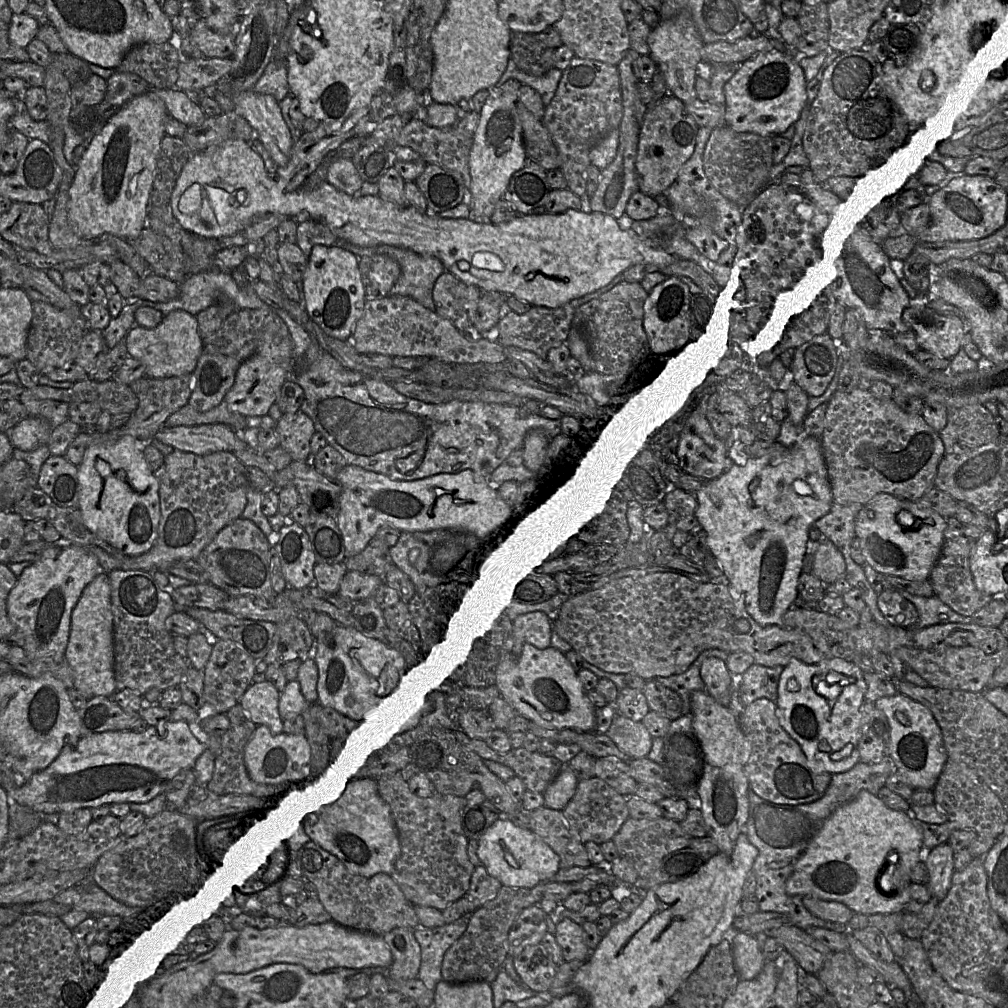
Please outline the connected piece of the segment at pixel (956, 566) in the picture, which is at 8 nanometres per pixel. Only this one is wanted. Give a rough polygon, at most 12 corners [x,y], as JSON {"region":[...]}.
{"region":[[945,540],[928,579],[934,595],[971,617],[993,599],[973,580],[975,541]]}

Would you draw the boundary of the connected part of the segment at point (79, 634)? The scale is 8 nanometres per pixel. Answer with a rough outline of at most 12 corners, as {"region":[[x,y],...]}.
{"region":[[108,573],[83,589],[64,659],[87,700],[112,698]]}

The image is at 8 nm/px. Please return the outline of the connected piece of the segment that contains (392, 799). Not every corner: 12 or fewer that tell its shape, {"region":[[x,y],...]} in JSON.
{"region":[[375,779],[401,853],[391,877],[413,905],[444,910],[474,865],[464,797]]}

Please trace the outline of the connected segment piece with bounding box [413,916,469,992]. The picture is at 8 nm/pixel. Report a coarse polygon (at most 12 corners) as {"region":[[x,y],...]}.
{"region":[[469,916],[439,927],[413,928],[420,946],[418,978],[433,991],[448,948]]}

